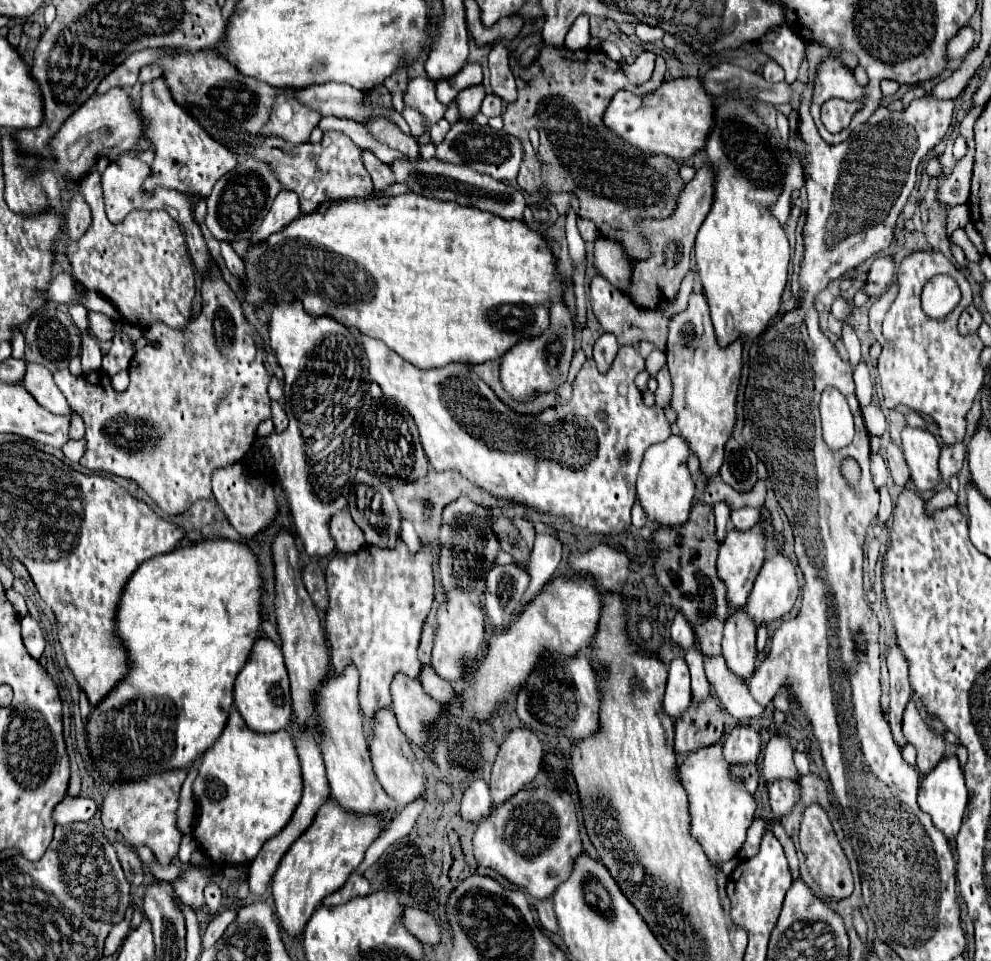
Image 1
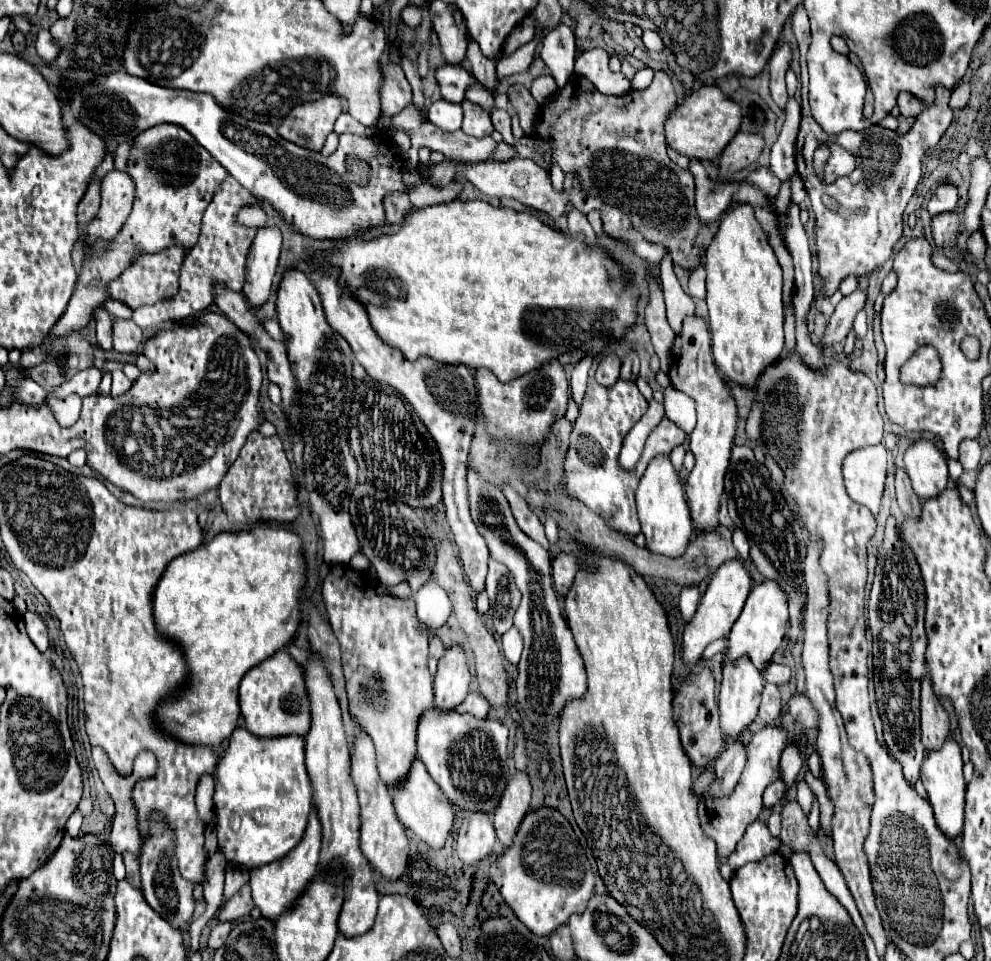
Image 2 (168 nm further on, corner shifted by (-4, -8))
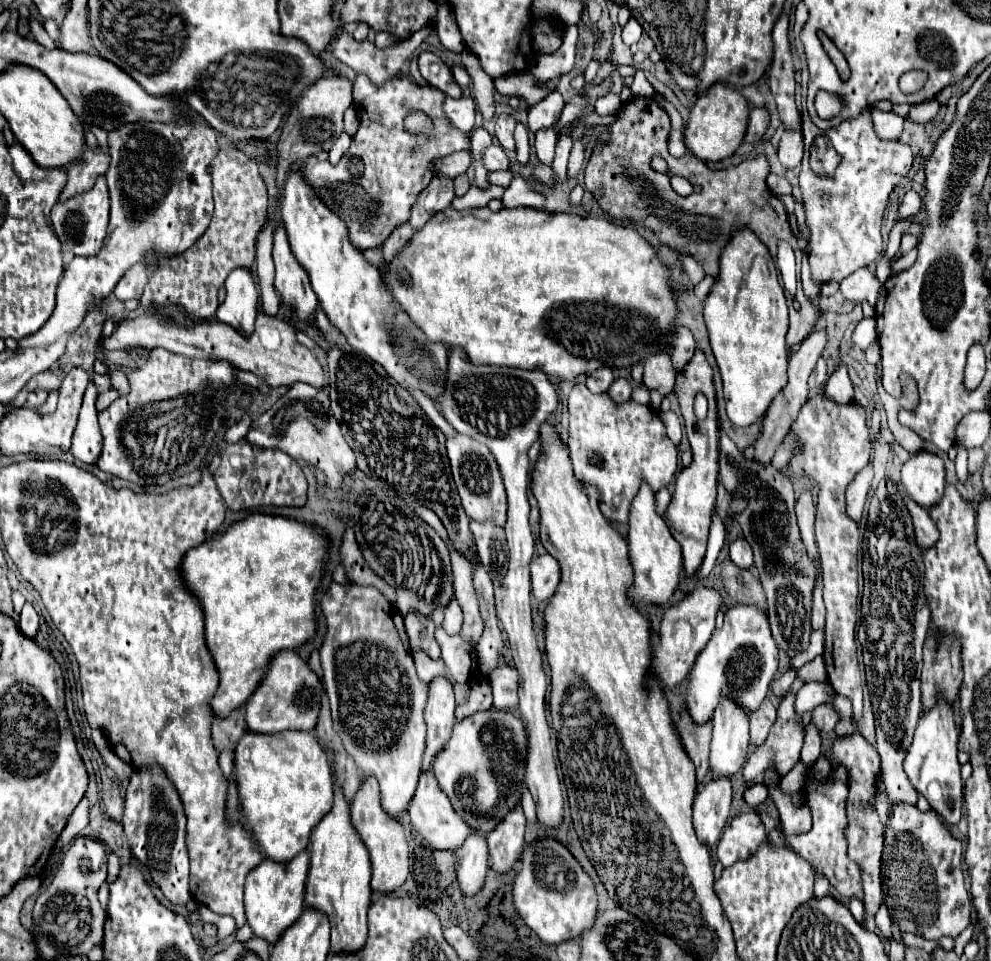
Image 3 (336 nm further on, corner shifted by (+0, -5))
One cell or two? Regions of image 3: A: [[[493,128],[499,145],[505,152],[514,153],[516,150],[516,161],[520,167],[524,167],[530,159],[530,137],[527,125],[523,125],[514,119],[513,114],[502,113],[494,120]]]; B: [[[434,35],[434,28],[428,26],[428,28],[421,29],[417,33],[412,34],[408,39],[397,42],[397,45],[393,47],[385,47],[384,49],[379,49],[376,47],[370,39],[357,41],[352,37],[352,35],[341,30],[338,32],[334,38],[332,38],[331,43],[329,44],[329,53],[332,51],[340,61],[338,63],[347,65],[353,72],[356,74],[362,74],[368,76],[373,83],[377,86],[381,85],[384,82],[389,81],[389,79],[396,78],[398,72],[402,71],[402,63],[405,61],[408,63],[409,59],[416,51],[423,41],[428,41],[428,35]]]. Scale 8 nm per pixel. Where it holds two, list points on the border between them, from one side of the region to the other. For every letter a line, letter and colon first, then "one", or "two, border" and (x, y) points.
A: two, border (518, 122), (513, 131), (515, 149)
B: one

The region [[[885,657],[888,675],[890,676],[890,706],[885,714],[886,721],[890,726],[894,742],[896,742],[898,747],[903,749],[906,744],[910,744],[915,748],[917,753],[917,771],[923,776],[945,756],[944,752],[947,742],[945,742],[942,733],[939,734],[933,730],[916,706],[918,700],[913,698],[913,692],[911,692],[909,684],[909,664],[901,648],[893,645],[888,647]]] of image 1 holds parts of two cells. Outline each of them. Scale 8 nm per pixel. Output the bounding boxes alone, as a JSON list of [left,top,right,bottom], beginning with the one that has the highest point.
[[885,646,913,749],[903,697,947,776]]

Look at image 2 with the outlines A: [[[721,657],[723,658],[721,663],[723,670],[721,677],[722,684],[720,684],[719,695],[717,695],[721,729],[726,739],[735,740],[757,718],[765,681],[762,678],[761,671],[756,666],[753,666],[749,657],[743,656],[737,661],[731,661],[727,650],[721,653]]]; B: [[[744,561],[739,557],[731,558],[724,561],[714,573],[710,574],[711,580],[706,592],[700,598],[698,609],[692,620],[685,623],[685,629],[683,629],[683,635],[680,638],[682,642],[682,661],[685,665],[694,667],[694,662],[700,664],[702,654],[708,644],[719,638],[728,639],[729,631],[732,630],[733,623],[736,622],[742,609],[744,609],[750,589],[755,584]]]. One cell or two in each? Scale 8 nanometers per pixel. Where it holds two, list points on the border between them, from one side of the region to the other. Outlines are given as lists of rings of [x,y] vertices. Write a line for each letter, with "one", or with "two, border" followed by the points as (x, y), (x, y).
A: one
B: one

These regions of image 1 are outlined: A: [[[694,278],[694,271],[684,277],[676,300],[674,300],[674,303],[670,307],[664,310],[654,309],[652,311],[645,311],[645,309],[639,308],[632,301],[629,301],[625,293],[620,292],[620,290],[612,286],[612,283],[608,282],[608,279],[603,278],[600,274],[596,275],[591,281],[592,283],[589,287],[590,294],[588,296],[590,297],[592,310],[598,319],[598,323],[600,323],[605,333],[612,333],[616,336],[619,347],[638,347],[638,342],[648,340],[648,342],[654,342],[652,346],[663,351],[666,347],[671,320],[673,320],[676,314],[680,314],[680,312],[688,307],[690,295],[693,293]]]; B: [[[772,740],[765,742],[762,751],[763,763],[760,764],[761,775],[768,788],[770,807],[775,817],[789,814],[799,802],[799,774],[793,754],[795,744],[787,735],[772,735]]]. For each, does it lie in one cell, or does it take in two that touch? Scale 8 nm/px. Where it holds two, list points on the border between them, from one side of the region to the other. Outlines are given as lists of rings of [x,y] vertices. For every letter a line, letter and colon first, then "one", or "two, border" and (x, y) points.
A: one
B: two, border (766, 783), (776, 778), (792, 779), (798, 783)

